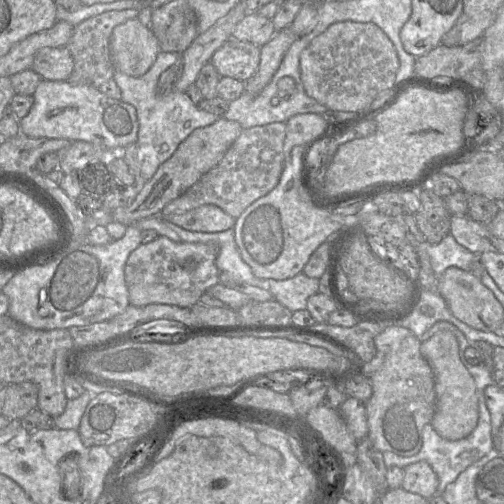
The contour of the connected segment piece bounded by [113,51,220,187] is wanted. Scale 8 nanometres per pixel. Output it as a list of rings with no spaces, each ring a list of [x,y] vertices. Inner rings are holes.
[[[160,52],[155,63],[142,76],[133,77],[116,71],[113,78],[122,91],[121,100],[136,109],[138,119],[138,137],[136,141],[141,170],[139,178],[142,187],[149,181],[161,164],[166,162],[177,147],[189,134],[197,128],[208,126],[220,117],[206,112],[195,105],[186,92],[172,89],[168,93],[160,93],[158,81],[163,72],[175,65],[182,58],[182,53]]]

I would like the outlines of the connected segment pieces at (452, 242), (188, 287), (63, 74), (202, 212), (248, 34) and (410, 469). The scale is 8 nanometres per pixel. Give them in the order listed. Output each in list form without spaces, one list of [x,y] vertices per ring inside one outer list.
[[[448,234],[436,245],[425,245],[431,267],[436,279],[439,280],[449,267],[457,267],[464,271],[472,270],[472,263],[478,255],[470,252],[457,243],[454,237]]]
[[[160,235],[149,243],[142,243],[129,255],[124,269],[130,305],[194,306],[210,287],[219,283],[220,272],[215,264],[217,255],[216,244],[177,243]]]
[[[44,47],[35,57],[32,69],[42,79],[51,81],[67,81],[74,68],[72,56],[65,47]]]
[[[213,204],[202,205],[197,208],[191,209],[185,213],[167,217],[163,217],[160,213],[159,217],[161,217],[165,222],[171,222],[189,231],[211,233],[222,232],[233,228],[236,221],[235,218],[233,218],[232,216],[224,212],[221,208]]]
[[[249,12],[236,25],[232,36],[262,47],[271,40],[275,33],[272,19],[263,17],[256,12]]]
[[[415,462],[404,468],[401,486],[404,490],[430,500],[435,495],[438,485],[438,476],[427,462]]]

